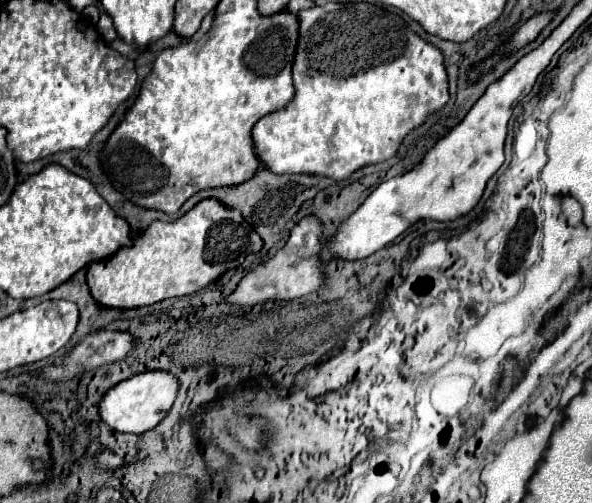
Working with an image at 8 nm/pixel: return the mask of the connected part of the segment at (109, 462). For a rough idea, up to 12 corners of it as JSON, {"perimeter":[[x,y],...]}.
{"perimeter":[[109,450],[95,458],[97,466],[117,470],[123,466],[123,458]]}

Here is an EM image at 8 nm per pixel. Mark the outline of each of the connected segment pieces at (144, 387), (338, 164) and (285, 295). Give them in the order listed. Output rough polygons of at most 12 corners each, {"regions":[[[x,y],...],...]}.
{"regions":[[[163,370],[135,374],[99,400],[115,432],[143,434],[177,398]],[[379,4],[297,12],[277,174],[349,178],[447,104],[443,54]],[[317,216],[295,224],[229,304],[293,300],[321,284]]]}

